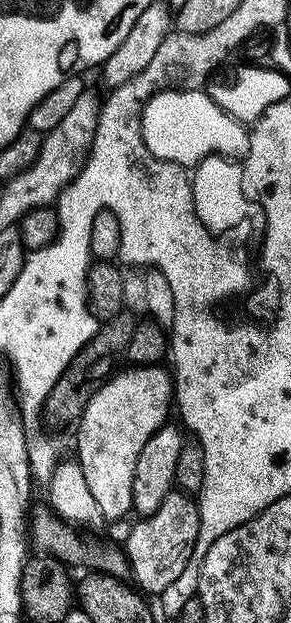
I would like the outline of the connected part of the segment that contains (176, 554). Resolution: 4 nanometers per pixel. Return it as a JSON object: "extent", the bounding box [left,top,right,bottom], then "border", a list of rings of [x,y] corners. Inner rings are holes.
{"extent":[123,491,201,595],"border":[[[175,491],[154,516],[140,518],[136,523],[123,548],[128,560],[128,572],[134,577],[132,580],[142,594],[159,595],[167,591],[167,587],[171,587],[171,583],[175,583],[183,571],[187,571],[187,563],[199,539],[201,511],[188,494]]]}

